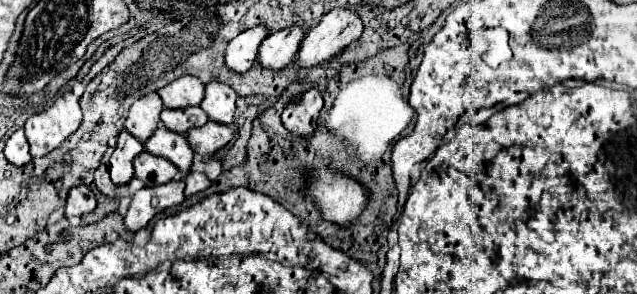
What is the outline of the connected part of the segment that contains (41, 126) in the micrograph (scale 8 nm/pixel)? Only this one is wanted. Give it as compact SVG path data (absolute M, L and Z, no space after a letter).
M72 91L60 95L48 109L28 117L24 131L32 157L44 157L56 149L68 135L78 129L80 119L80 99Z

